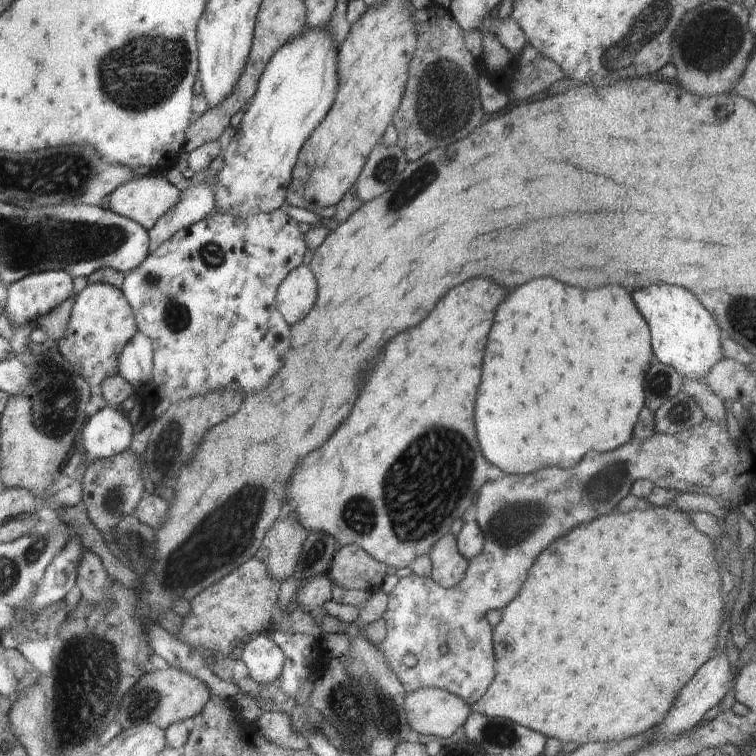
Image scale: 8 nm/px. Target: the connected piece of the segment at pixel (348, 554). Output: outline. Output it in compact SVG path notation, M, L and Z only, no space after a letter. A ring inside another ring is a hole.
M339 546L327 575L332 582L348 590L378 590L387 566L371 558L361 547Z

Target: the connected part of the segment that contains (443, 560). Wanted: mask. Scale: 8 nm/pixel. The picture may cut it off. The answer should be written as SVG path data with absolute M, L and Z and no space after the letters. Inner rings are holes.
M451 532L435 542L428 556L432 566L430 577L437 584L454 587L462 581L469 560L460 555L457 541Z

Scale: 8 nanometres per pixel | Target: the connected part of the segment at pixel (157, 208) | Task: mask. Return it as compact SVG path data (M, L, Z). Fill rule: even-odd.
M144 175L130 180L111 193L110 211L150 231L162 214L178 204L180 190L161 175Z

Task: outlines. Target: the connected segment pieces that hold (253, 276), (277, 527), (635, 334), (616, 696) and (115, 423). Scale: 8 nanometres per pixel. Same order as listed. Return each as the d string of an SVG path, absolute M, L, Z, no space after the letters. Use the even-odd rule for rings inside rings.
M284 208L247 218L218 212L176 232L150 253L142 265L126 273L120 290L130 304L137 333L145 335L153 349L153 370L144 384L146 399L139 406L150 404L156 420L172 404L232 386L234 380L246 392L270 382L290 348L288 324L276 309L277 289L292 270L303 264L306 250L299 223Z
M284 511L266 532L256 557L267 565L273 578L283 582L294 575L306 536L307 530L302 524L292 513Z
M540 278L516 288L502 306L498 306L484 352L482 380L474 402L476 438L482 456L506 474L532 474L544 466L574 468L580 462L580 454L588 450L600 452L620 448L633 437L636 418L644 406L642 376L646 374L650 360L650 330L622 286L578 290L552 278ZM600 404L606 406L608 416L604 422L610 422L612 434L598 434L596 418ZM540 412L550 418L546 422L552 422L552 426L548 424L548 430L538 428Z
M675 506L654 507L644 511L632 510L627 514L612 510L608 515L600 515L599 518L590 521L590 524L587 522L586 526L576 526L566 536L554 540L532 564L520 591L503 608L501 622L498 622L498 625L494 626L491 631L495 657L495 678L483 693L482 698L470 705L471 713L486 717L503 717L547 738L557 739L563 744L573 744L574 746L584 745L588 742L621 742L639 736L662 723L677 693L692 679L702 664L717 656L722 647L721 634L727 624L718 624L720 622L718 610L722 612L722 608L724 608L722 598L718 600L718 584L726 592L726 572L725 568L719 569L718 566L714 566L715 558L712 558L714 547L710 538L698 533L698 530L691 524L689 516ZM592 544L596 546L596 552L586 554Z
M106 406L86 422L81 431L87 458L91 461L117 456L130 447L133 438L132 416L125 416L116 408Z

